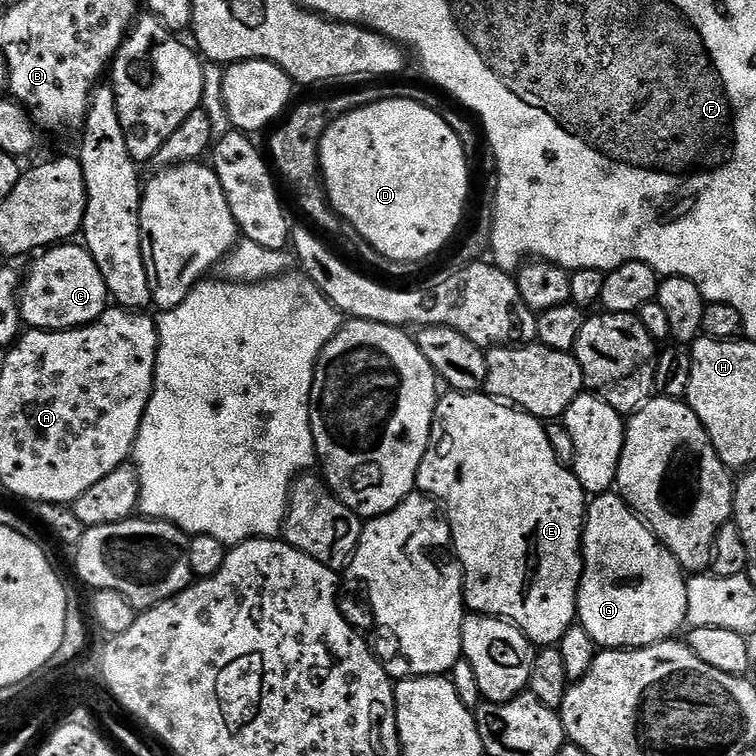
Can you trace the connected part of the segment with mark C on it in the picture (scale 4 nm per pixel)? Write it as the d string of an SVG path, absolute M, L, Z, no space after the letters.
M61 242L41 251L23 277L18 293L21 321L29 329L61 332L93 324L110 307L108 287L98 270L98 262L80 242Z

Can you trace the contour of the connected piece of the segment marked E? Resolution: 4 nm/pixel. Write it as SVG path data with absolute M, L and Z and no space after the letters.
M448 390L437 399L436 413L432 419L432 433L430 443L422 462L418 466L416 475L416 488L423 495L433 501L444 500L446 519L452 531L452 547L460 569L464 571L464 606L469 613L482 616L499 616L502 620L509 620L511 624L521 628L525 638L536 646L556 646L577 623L576 595L580 589L580 575L584 569L584 554L582 541L584 538L584 518L586 515L586 493L584 487L578 482L575 472L554 454L550 447L548 429L541 421L529 412L521 412L519 408L501 402L483 391L457 392Z

